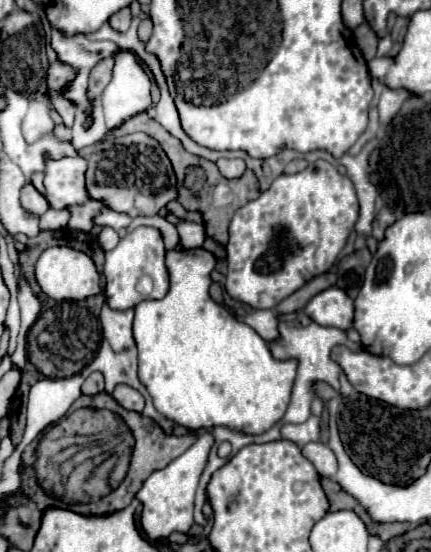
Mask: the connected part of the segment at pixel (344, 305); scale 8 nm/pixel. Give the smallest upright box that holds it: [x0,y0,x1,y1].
[305,286,359,342]

